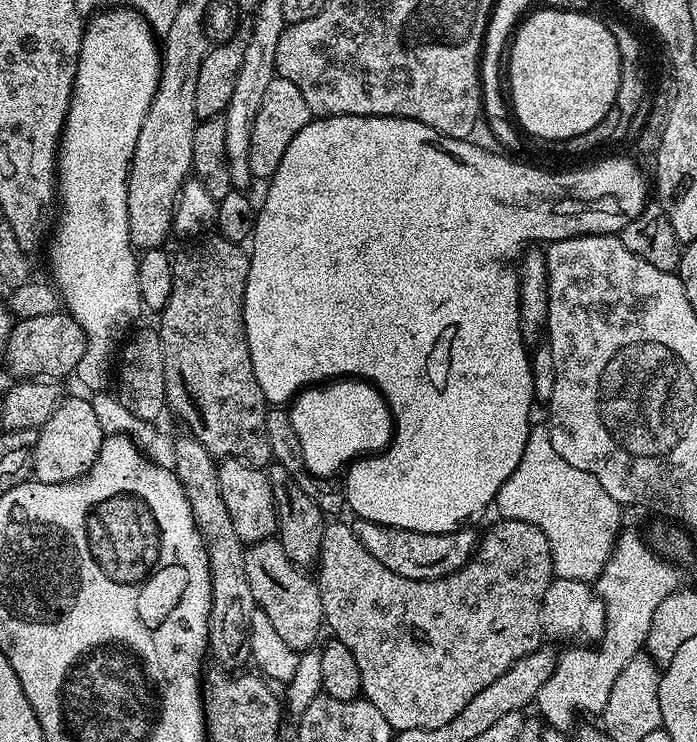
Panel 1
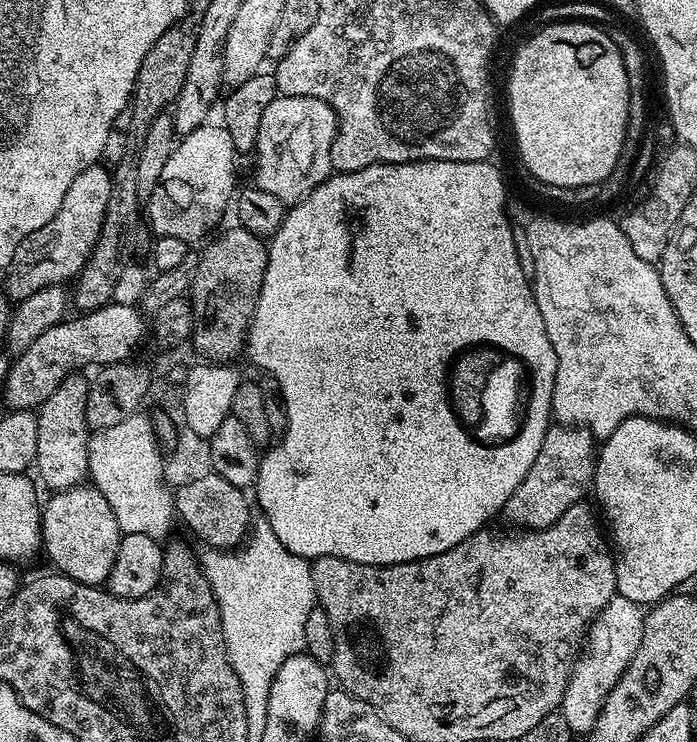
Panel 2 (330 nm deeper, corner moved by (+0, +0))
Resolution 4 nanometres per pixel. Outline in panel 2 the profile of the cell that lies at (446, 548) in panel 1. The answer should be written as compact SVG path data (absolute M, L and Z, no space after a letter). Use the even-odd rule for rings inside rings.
M553 423L549 427L546 438L542 438L542 446L538 449L538 458L534 458L534 466L526 470L526 478L522 478L522 486L514 490L514 494L506 502L502 516L510 523L516 524L520 530L548 528L556 524L570 506L581 503L584 495L589 495L592 479L596 473L597 441L586 428L577 428L574 424Z

